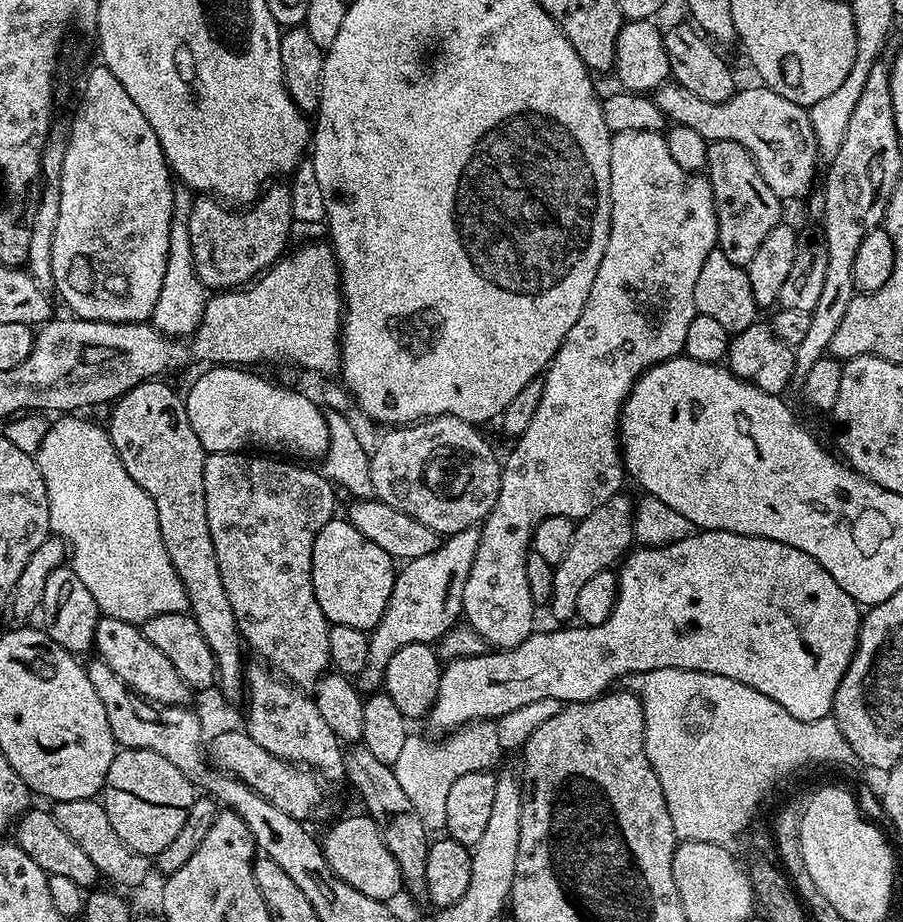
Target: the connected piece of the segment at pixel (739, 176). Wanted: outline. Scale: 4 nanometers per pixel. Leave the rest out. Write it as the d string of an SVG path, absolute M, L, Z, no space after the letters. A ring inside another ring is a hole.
M713 140L709 143L706 178L712 183L716 203L718 250L726 254L730 262L747 266L758 251L758 246L762 246L766 234L782 223L782 201L776 197L774 190L770 190L770 186L766 186L766 178L762 178L754 158L746 149L738 146L738 142Z

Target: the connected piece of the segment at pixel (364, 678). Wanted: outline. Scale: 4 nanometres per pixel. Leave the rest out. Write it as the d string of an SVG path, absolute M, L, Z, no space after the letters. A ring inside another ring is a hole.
M479 527L455 532L434 550L434 554L425 554L422 558L409 560L397 571L396 581L390 590L390 602L386 602L386 610L382 614L382 618L370 632L370 658L368 665L358 677L358 687L361 693L371 694L383 685L386 666L390 662L390 658L394 658L394 654L398 654L398 650L402 650L402 646L435 645L447 632L451 632L453 628L457 627L464 610L466 578L470 578L470 566L474 566L474 554L478 554L479 541Z

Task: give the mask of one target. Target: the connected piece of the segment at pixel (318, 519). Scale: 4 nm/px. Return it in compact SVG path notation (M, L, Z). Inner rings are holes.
M209 452L204 458L204 481L206 482L206 522L210 522L210 538L214 542L214 554L218 554L218 570L222 574L222 586L226 586L226 598L230 598L230 610L234 610L236 625L243 643L253 648L279 675L297 686L312 686L321 676L329 671L330 658L330 625L326 614L322 614L322 606L318 606L318 598L312 585L312 551L314 538L318 538L318 530L333 519L336 508L337 489L326 475L317 473L312 468L303 468L300 464L287 464L284 460L271 460L268 454L249 454L242 452Z

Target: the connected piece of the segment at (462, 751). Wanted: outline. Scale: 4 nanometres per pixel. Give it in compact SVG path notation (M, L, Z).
M473 721L449 733L443 739L442 748L434 748L430 741L416 736L414 732L409 733L400 757L393 765L393 772L426 828L444 828L446 797L455 779L462 778L464 774L485 772L497 767L502 754L502 742L496 726L493 721Z

